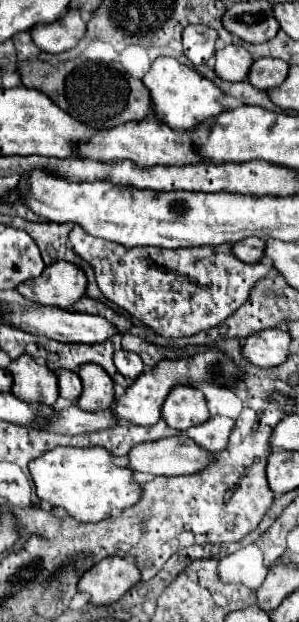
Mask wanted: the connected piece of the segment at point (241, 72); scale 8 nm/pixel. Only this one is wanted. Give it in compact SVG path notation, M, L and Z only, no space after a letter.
M225 46L215 52L215 74L227 82L241 82L247 78L253 64L245 46Z

